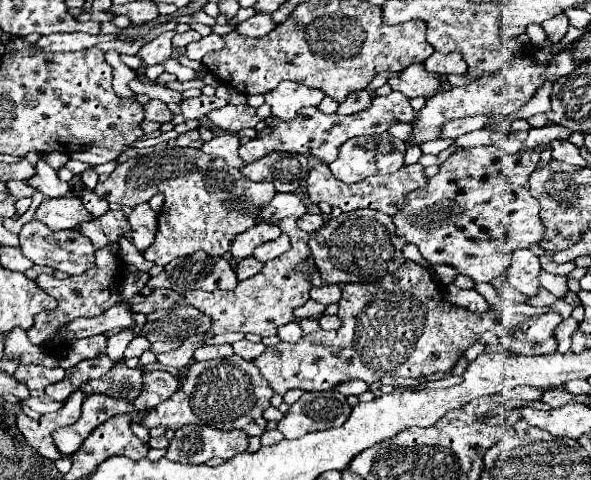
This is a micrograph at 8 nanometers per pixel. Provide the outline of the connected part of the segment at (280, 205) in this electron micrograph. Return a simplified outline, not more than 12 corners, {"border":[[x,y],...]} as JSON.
{"border":[[277,194],[263,210],[263,220],[279,222],[305,216],[307,204],[297,194]]}

